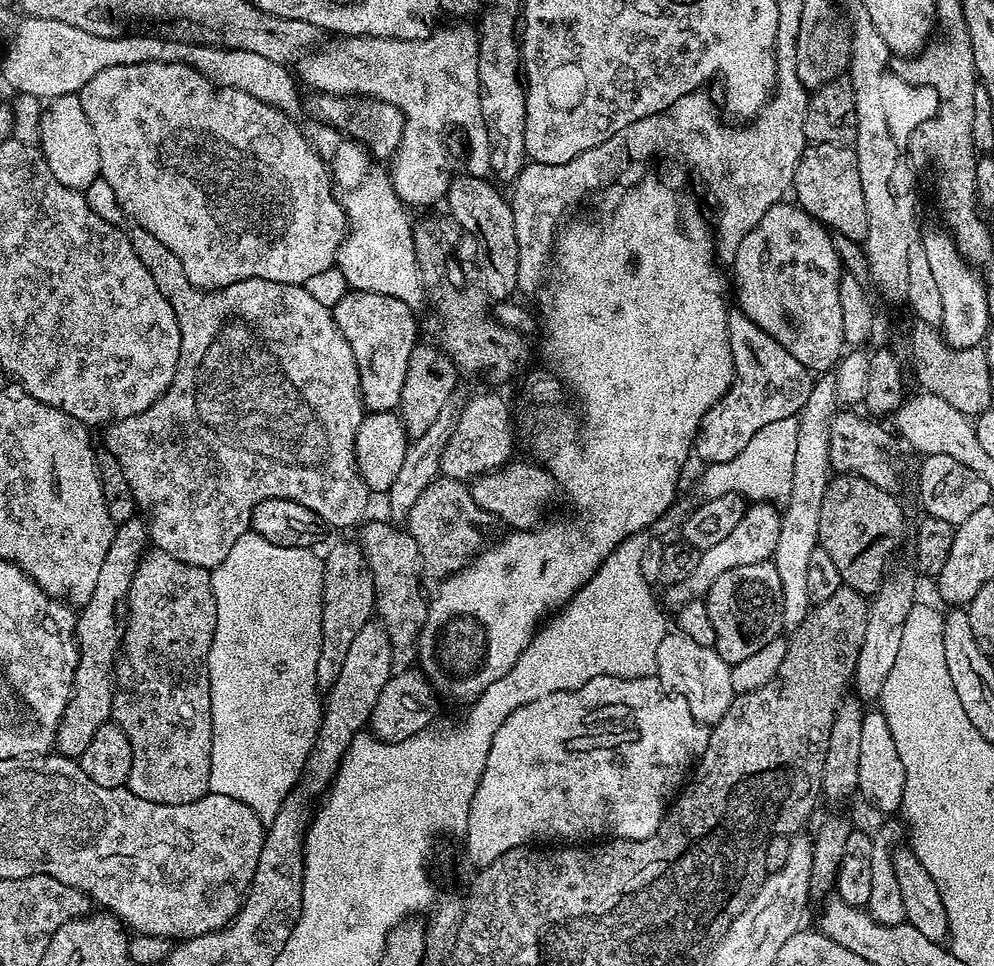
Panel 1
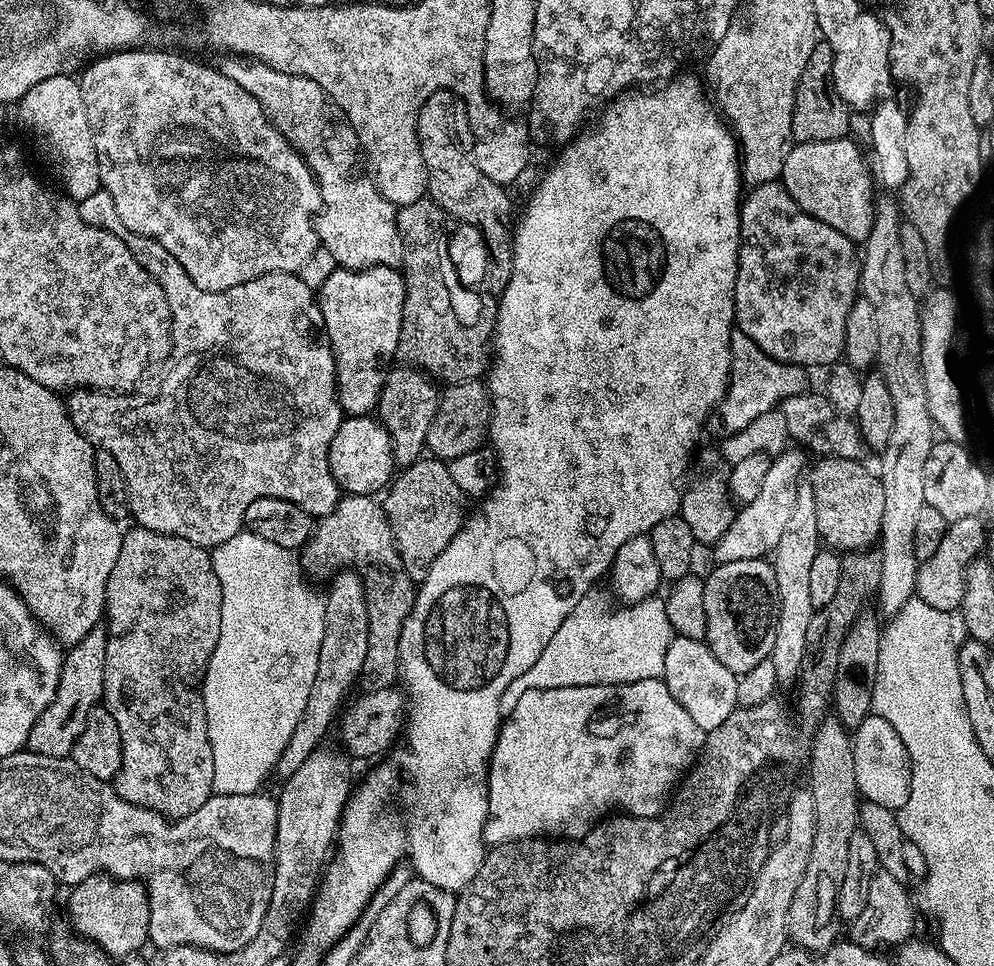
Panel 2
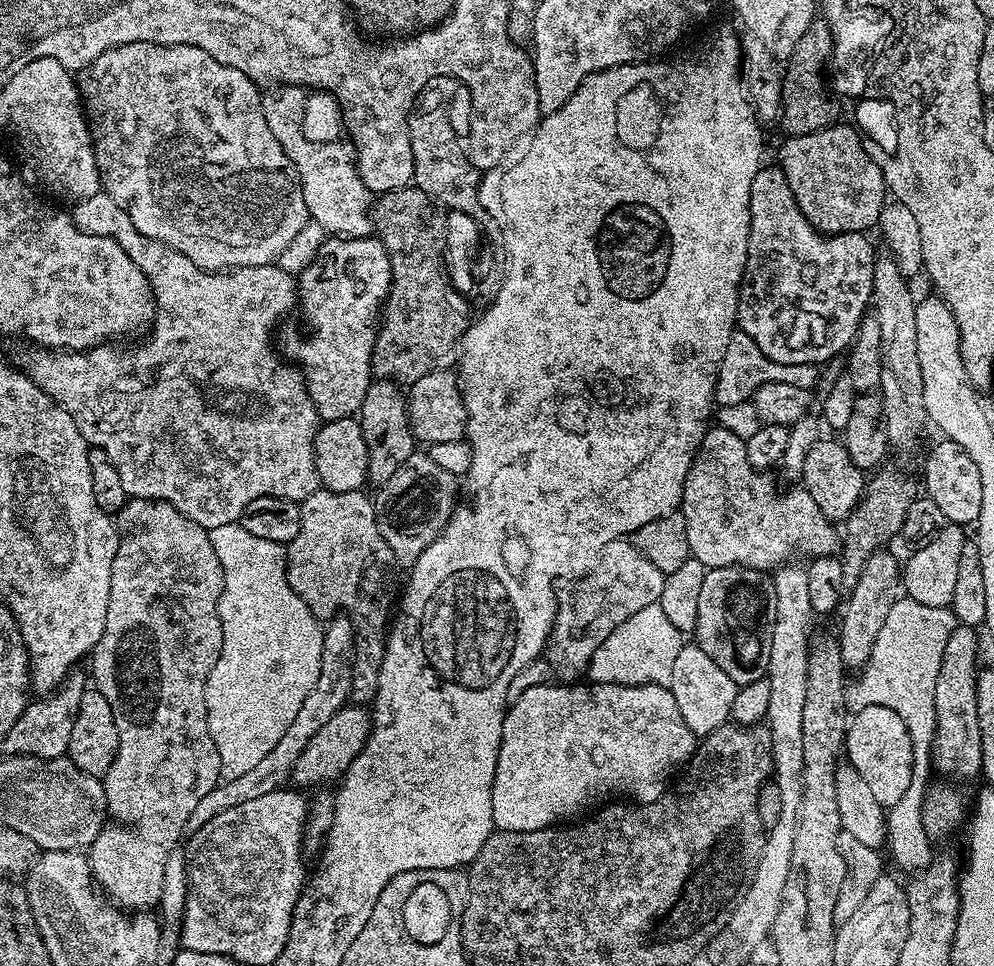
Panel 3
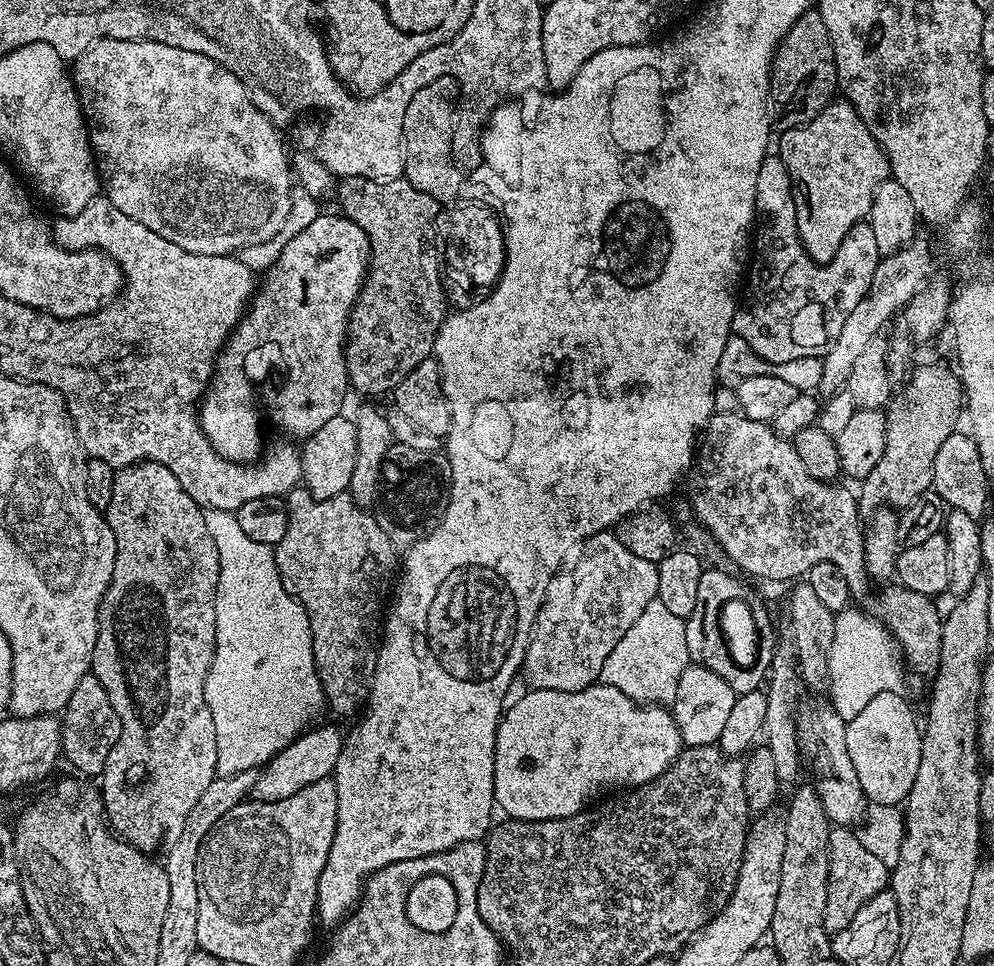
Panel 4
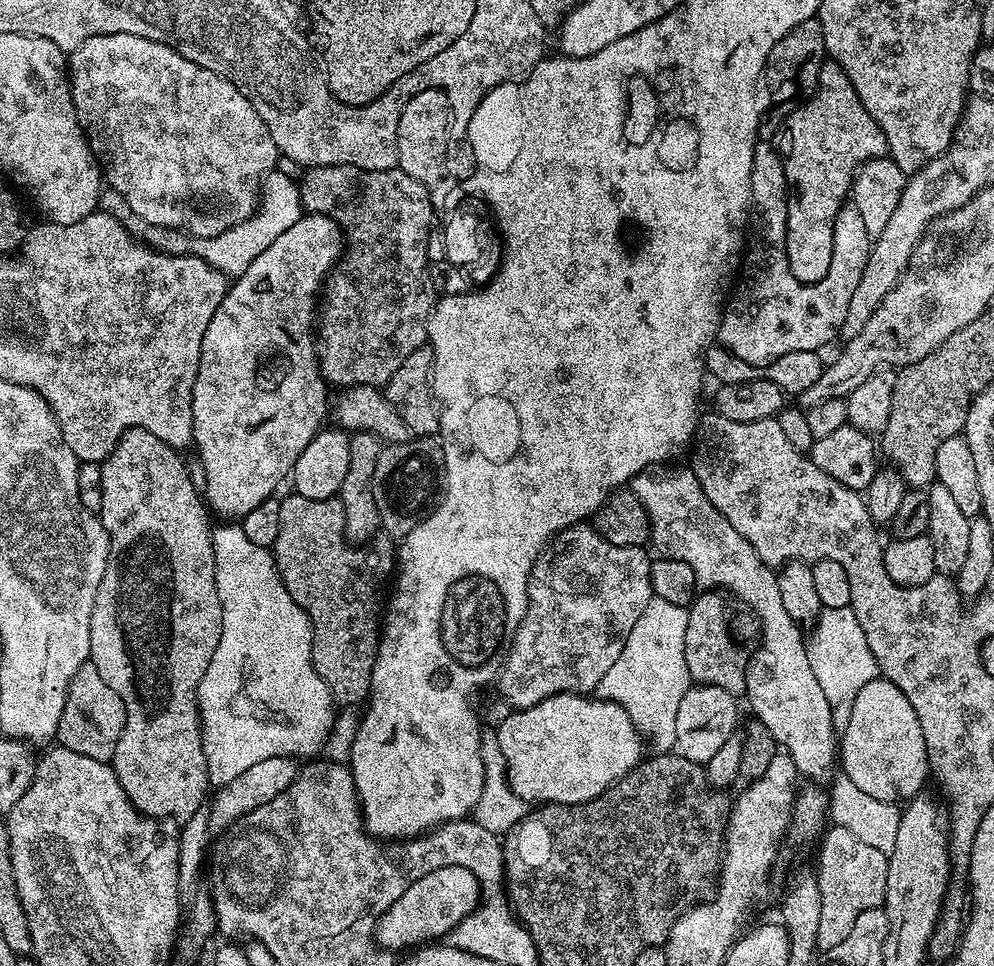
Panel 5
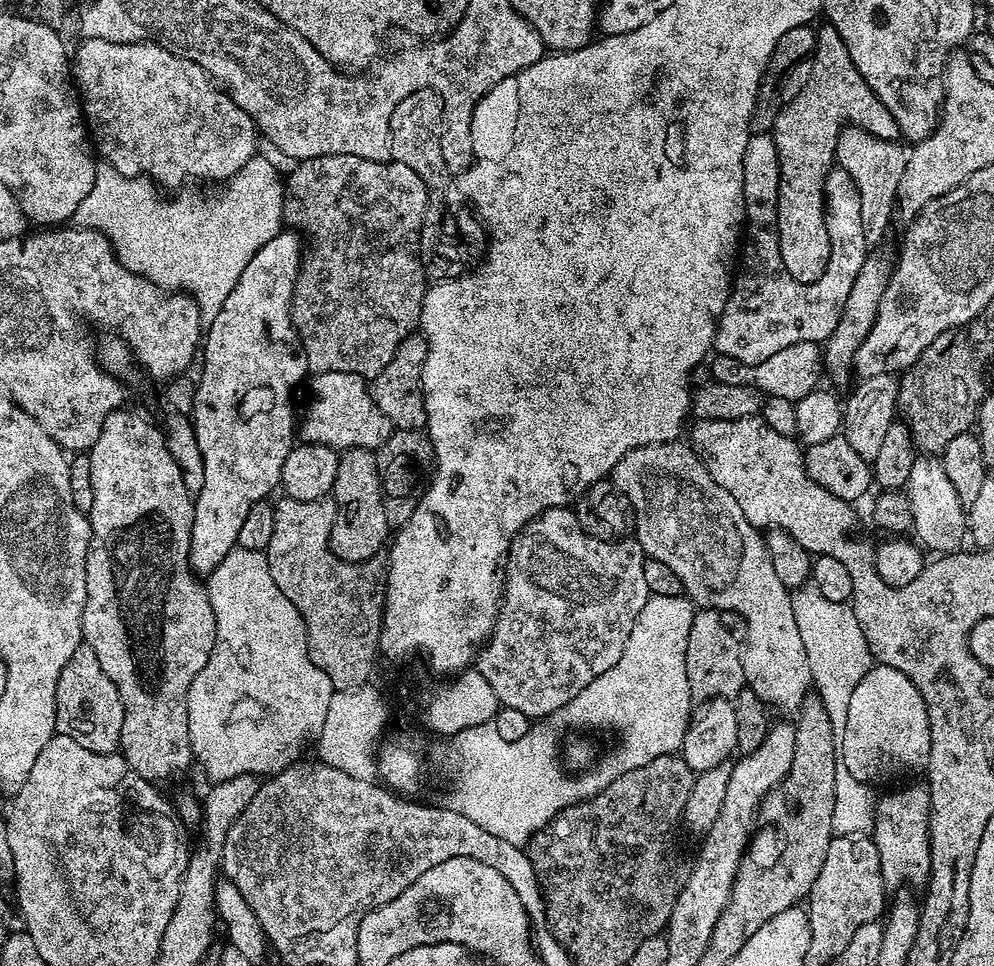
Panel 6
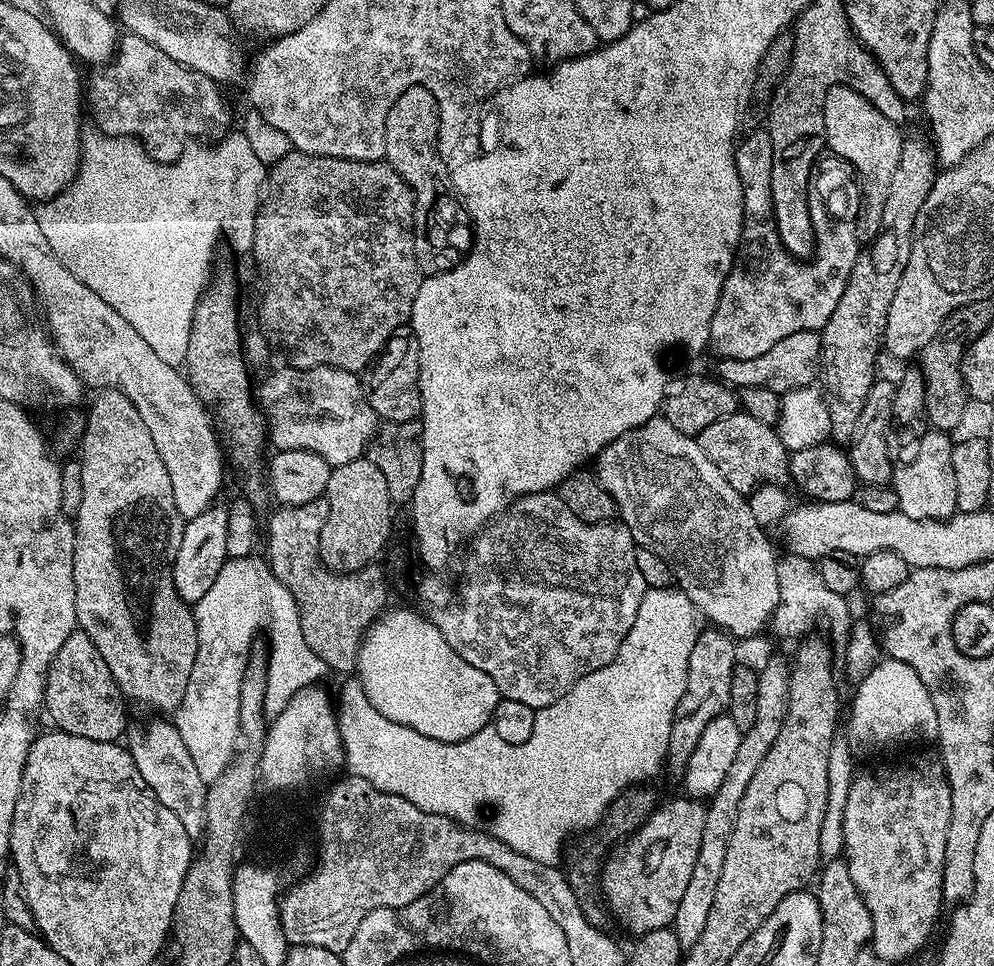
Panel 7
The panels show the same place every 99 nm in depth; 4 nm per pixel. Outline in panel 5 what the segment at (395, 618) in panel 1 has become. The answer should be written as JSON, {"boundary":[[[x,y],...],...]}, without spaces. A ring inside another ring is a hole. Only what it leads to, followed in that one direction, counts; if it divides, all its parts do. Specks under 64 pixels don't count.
{"boundary":[[[289,494],[280,500],[280,521],[278,522],[278,538],[272,545],[270,551],[276,558],[276,569],[280,575],[281,582],[286,586],[290,598],[298,602],[298,606],[308,616],[308,621],[312,623],[312,660],[314,670],[324,679],[328,687],[332,690],[333,701],[340,706],[363,705],[367,701],[372,690],[372,671],[376,661],[376,651],[380,645],[380,633],[382,631],[382,597],[385,595],[384,583],[389,583],[390,577],[394,572],[394,548],[388,544],[380,544],[377,548],[372,546],[357,546],[349,541],[344,534],[344,504],[336,496],[331,496],[325,500],[315,500],[314,498],[302,498],[295,494]]]}

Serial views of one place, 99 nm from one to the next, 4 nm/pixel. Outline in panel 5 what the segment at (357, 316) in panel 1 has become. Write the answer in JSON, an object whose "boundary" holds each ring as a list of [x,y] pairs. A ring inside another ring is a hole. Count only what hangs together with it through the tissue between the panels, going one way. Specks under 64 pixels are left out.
{"boundary":[[[308,212],[290,226],[290,230],[282,230],[278,238],[246,270],[242,275],[235,277],[231,281],[228,293],[224,296],[214,310],[214,318],[210,318],[210,326],[206,326],[206,334],[202,334],[202,354],[198,358],[198,378],[194,378],[194,390],[192,391],[192,444],[196,452],[200,455],[200,464],[204,467],[204,484],[202,480],[202,496],[209,509],[216,512],[220,518],[242,518],[254,510],[262,502],[273,499],[277,495],[276,487],[280,483],[287,481],[292,475],[294,462],[298,462],[298,457],[306,446],[325,427],[327,418],[330,416],[330,400],[328,404],[328,391],[330,385],[320,373],[320,357],[316,354],[317,337],[314,335],[314,325],[318,320],[318,293],[323,289],[331,271],[340,263],[340,257],[344,255],[346,245],[344,242],[344,231],[333,222],[317,212]]]}

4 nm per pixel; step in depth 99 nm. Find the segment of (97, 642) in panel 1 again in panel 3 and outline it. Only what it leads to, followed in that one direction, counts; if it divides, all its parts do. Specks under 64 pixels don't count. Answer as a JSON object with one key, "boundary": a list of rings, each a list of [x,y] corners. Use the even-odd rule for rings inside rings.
{"boundary":[[[76,670],[60,683],[54,694],[33,699],[24,707],[18,722],[10,726],[2,741],[3,751],[13,756],[33,756],[39,760],[64,756],[70,746],[70,730],[74,730],[74,718],[78,718],[78,706],[85,690],[84,676],[80,670]]]}

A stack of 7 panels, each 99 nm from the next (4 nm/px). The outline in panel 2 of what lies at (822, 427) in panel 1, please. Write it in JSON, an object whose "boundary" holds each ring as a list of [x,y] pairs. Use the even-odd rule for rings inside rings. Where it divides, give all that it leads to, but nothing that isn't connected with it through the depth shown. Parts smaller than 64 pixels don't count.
{"boundary":[[[802,482],[798,496],[795,499],[794,513],[781,535],[781,541],[772,553],[771,566],[778,585],[779,606],[778,626],[772,647],[771,660],[774,662],[774,671],[777,674],[777,685],[795,685],[800,678],[802,658],[806,654],[806,633],[810,626],[815,608],[808,592],[811,565],[816,553],[820,550],[820,535],[817,533],[817,511],[815,509],[814,494],[811,483]]]}

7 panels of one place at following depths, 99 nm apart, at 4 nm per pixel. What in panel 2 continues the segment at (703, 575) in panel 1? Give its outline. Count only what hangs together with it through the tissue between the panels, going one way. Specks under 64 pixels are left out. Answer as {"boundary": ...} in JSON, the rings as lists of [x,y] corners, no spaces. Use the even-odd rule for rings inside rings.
{"boundary":[[[788,446],[771,461],[766,478],[763,479],[762,490],[758,493],[758,498],[740,508],[733,515],[732,522],[724,532],[724,537],[716,541],[711,549],[713,561],[716,564],[726,562],[742,562],[743,560],[762,560],[772,554],[781,541],[781,535],[790,519],[790,514],[794,513],[795,499],[798,496],[799,486],[802,477],[805,475],[804,456],[806,452],[800,446]]]}

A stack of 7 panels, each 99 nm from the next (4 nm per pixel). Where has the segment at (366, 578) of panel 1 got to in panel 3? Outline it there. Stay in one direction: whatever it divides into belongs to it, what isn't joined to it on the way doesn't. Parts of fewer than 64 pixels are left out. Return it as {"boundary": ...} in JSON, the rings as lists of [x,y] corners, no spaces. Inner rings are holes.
{"boundary":[[[341,614],[327,621],[322,638],[322,666],[318,670],[318,682],[314,682],[314,690],[306,694],[306,702],[302,702],[298,718],[290,722],[290,730],[282,734],[278,746],[274,746],[274,750],[270,750],[270,754],[266,754],[266,758],[262,758],[258,766],[250,766],[246,774],[217,784],[214,790],[210,790],[210,794],[206,794],[206,798],[202,798],[202,802],[198,802],[194,814],[190,814],[188,819],[189,833],[196,832],[206,822],[210,822],[210,818],[217,816],[223,808],[238,806],[242,802],[254,802],[254,798],[281,791],[287,785],[284,783],[289,783],[298,758],[302,750],[306,750],[310,738],[314,738],[314,734],[318,734],[318,730],[322,730],[322,726],[326,726],[326,722],[330,722],[330,718],[334,718],[334,714],[338,714],[338,710],[349,703],[352,695],[352,653],[355,646],[356,632],[347,616]]]}

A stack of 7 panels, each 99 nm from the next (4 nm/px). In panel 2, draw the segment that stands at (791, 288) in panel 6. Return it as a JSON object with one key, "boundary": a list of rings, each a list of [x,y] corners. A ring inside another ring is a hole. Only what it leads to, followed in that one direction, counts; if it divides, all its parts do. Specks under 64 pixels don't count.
{"boundary":[[[780,180],[757,184],[749,192],[752,193],[749,196],[747,193],[740,205],[740,249],[738,250],[740,265],[738,266],[736,285],[734,286],[735,327],[739,331],[745,332],[759,346],[760,351],[774,357],[775,360],[780,360],[784,364],[798,364],[801,366],[824,364],[823,366],[831,366],[841,359],[844,351],[846,318],[850,314],[852,304],[858,299],[858,293],[860,292],[861,257],[858,255],[857,245],[850,238],[846,238],[846,234],[838,234],[838,230],[834,230],[834,226],[826,226],[826,222],[818,222],[818,218],[806,214],[806,210],[802,210],[798,206],[798,202],[794,202],[794,198],[790,198],[790,194],[785,190]]]}

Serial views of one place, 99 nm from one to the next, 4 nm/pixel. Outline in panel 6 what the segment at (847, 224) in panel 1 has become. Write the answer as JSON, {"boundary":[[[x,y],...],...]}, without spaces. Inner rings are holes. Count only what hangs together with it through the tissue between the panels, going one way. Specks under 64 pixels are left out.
{"boundary":[[[829,23],[816,33],[816,48],[812,51],[808,81],[792,101],[781,107],[770,133],[778,150],[780,163],[780,193],[776,207],[776,225],[780,239],[782,266],[803,284],[818,282],[830,258],[830,234],[824,225],[824,183],[834,167],[836,139],[845,126],[855,126],[883,140],[901,139],[894,114],[886,110],[880,99],[850,62],[838,30]]]}

